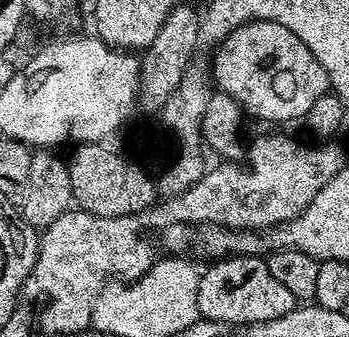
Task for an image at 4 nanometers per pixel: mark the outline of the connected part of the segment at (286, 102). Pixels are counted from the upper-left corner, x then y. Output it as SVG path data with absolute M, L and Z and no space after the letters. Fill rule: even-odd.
M252 20L250 24L239 26L224 42L216 45L211 56L211 80L222 93L236 99L250 117L258 116L273 124L281 124L284 120L300 121L307 110L311 110L315 98L326 95L331 88L329 75L319 66L315 54L311 54L287 26L270 20Z

